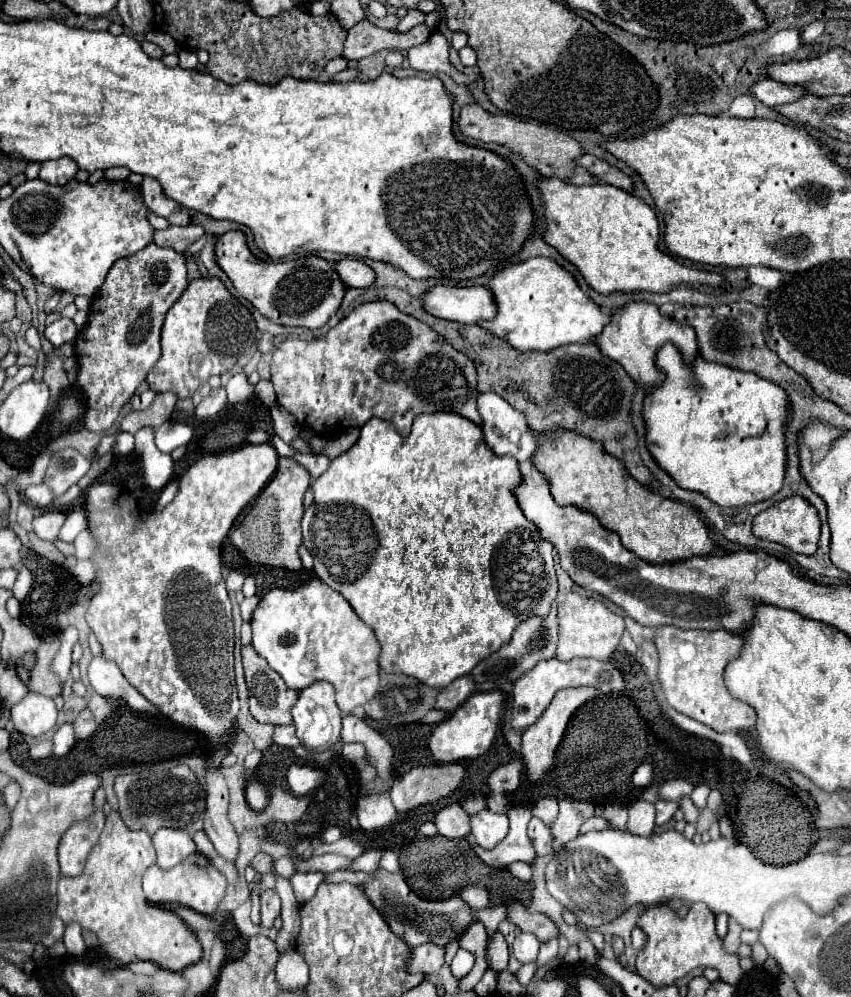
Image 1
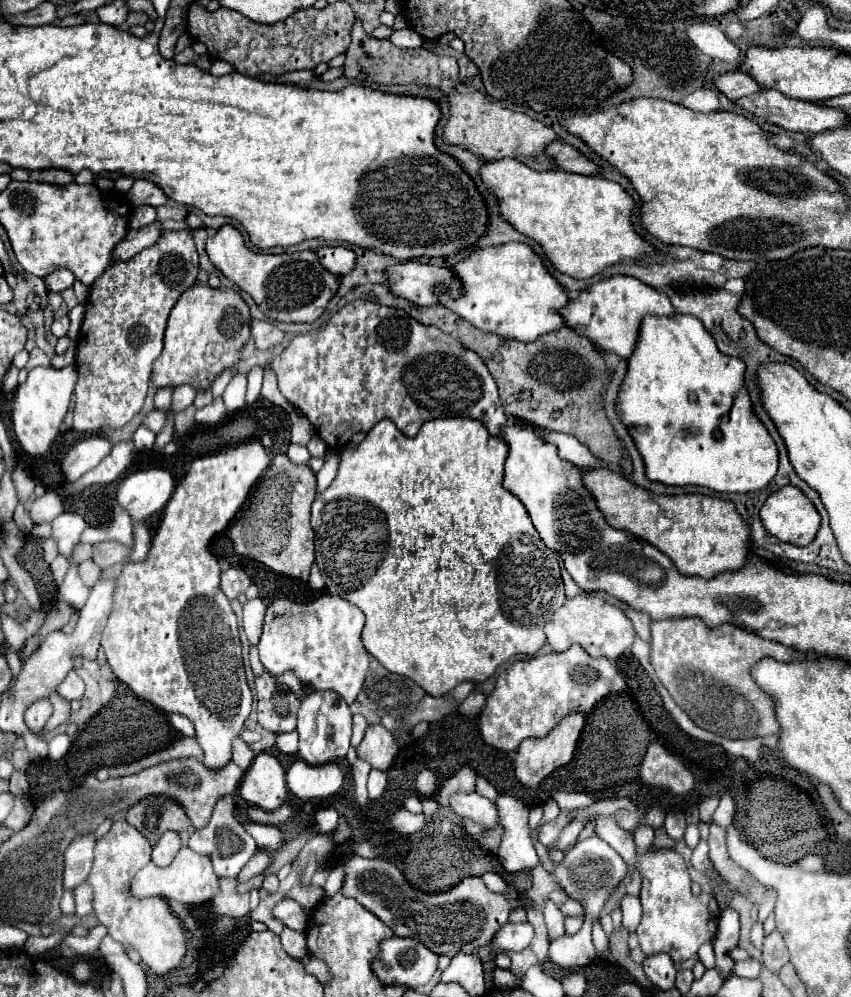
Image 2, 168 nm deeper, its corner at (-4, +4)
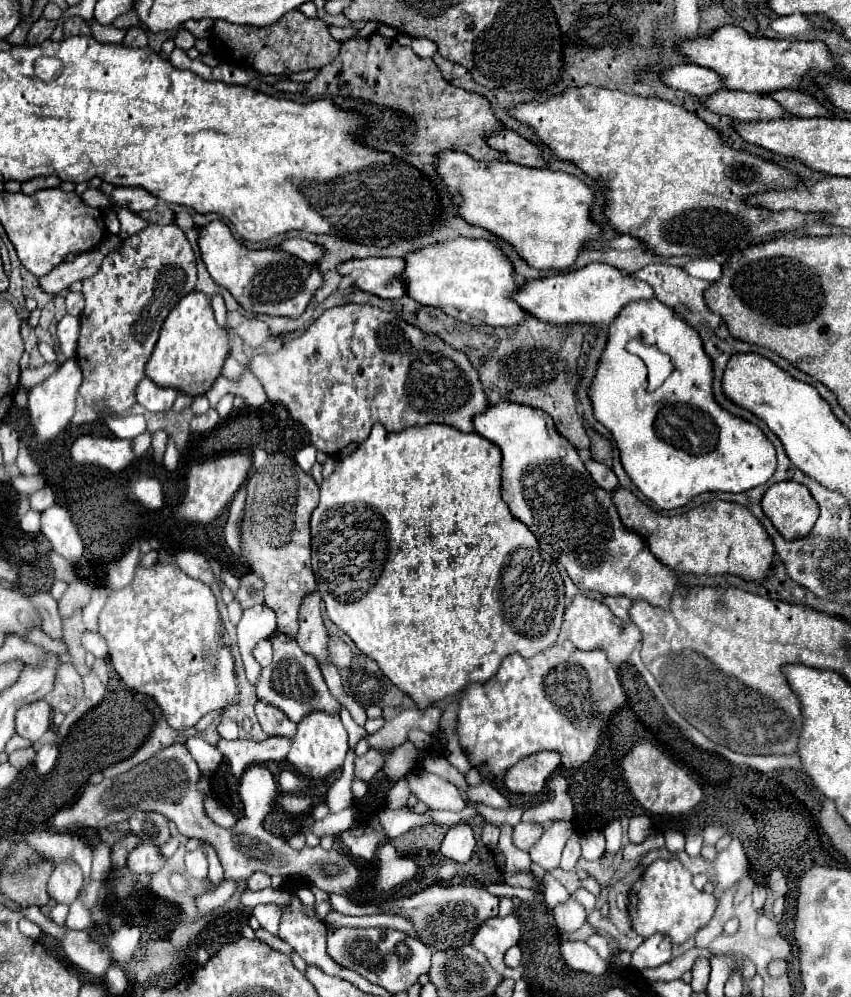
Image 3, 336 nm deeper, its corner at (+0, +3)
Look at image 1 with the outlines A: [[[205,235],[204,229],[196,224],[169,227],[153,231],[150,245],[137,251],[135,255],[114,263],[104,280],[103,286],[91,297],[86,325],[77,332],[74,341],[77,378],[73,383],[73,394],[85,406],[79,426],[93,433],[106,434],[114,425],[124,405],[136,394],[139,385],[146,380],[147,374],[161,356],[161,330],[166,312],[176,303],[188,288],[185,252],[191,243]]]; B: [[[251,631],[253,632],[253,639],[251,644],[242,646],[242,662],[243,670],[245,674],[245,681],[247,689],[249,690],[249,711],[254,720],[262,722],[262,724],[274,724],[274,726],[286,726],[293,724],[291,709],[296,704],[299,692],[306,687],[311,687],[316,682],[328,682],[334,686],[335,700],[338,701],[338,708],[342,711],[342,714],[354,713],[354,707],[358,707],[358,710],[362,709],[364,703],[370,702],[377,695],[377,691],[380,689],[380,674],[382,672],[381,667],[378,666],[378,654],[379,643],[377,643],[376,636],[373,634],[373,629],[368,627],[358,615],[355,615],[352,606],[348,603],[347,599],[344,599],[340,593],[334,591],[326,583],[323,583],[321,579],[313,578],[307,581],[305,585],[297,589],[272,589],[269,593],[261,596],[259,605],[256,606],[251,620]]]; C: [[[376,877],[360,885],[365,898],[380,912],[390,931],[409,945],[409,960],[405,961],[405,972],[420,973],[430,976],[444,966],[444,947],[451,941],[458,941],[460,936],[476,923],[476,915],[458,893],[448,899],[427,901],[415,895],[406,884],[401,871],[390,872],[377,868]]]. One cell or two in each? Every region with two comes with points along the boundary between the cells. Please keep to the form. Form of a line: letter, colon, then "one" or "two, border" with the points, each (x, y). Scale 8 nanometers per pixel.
A: two, border (153, 243), (160, 247), (170, 247), (184, 252)
B: two, border (251, 643), (255, 652), (288, 686), (298, 692)
C: two, border (411, 947), (424, 942), (432, 942), (443, 948)

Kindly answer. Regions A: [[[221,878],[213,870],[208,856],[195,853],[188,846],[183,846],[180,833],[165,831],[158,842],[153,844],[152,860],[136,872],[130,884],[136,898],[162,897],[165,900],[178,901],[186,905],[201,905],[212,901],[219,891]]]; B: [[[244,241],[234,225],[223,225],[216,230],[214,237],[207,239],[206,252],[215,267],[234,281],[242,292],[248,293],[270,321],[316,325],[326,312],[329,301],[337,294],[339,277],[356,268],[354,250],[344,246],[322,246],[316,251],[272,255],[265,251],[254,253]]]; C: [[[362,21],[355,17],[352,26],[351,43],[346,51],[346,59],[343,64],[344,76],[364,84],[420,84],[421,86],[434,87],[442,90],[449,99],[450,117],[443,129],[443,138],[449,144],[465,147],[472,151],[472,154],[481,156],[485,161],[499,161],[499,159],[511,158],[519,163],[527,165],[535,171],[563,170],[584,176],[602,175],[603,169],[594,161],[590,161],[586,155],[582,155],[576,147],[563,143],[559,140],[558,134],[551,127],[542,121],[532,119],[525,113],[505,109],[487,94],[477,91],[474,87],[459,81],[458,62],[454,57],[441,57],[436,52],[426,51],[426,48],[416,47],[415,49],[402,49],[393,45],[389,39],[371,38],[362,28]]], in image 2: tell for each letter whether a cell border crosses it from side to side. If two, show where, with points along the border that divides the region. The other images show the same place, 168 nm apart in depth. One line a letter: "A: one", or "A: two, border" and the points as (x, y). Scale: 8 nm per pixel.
A: two, border (183, 846), (173, 857), (170, 864), (157, 866), (151, 862)
B: two, border (315, 251), (319, 262), (338, 278)
C: two, border (558, 140), (550, 142), (545, 147), (545, 151), (558, 168)

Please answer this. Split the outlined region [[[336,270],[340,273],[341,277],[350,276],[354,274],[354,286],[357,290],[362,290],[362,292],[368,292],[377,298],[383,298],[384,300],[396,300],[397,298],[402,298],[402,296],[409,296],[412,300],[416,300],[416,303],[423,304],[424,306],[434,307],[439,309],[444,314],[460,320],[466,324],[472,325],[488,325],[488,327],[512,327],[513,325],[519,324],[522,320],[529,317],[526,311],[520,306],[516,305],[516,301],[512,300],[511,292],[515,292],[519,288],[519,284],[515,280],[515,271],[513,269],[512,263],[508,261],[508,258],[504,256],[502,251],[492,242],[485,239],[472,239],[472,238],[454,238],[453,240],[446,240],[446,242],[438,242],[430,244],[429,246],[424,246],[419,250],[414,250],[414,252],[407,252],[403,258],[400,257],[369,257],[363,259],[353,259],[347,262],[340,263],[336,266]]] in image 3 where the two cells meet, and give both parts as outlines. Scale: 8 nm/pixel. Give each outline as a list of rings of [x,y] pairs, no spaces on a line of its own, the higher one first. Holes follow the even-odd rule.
[[[458,237],[424,246],[414,252],[407,252],[403,259],[405,267],[399,274],[400,279],[406,286],[405,295],[416,300],[416,303],[437,308],[451,318],[466,324],[488,325],[488,327],[512,327],[529,317],[529,314],[517,306],[511,297],[511,292],[519,288],[514,278],[512,263],[492,241]]]
[[[369,257],[340,263],[336,270],[341,277],[354,274],[353,288],[384,300],[396,300],[406,292],[399,275],[404,267],[404,259],[400,257]]]

